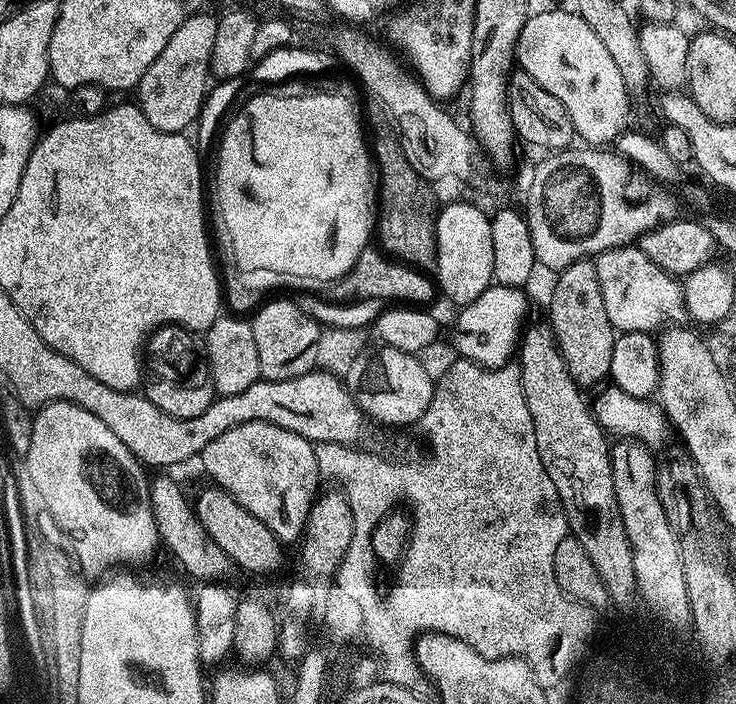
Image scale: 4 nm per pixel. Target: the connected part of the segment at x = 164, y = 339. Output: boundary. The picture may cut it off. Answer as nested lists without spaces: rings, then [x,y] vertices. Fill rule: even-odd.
[[[169,324],[158,329],[149,339],[146,364],[150,369],[146,380],[146,395],[154,402],[154,406],[166,414],[179,420],[189,420],[201,416],[211,406],[216,396],[216,387],[212,381],[206,348],[199,335],[179,324]]]

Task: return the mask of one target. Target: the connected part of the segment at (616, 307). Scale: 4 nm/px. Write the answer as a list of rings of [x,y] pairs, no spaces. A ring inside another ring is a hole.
[[[638,246],[611,248],[595,257],[598,283],[606,304],[607,317],[615,331],[659,333],[680,326],[689,319],[684,301],[684,285],[658,262],[650,262]]]

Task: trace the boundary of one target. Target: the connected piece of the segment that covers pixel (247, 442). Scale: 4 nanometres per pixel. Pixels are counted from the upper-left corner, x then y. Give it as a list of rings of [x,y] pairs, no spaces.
[[[246,422],[242,426],[234,426],[234,430],[226,430],[226,434],[219,438],[214,438],[214,442],[210,442],[210,446],[200,452],[198,464],[216,479],[213,481],[219,487],[225,488],[243,508],[250,510],[250,514],[254,514],[254,518],[258,518],[266,530],[273,532],[281,545],[295,545],[303,536],[304,523],[308,520],[308,512],[318,495],[320,480],[322,481],[322,470],[316,461],[312,441],[290,430],[282,430],[282,426],[274,426],[270,422]]]

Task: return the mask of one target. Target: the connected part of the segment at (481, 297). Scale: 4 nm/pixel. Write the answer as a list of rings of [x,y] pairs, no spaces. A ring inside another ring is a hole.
[[[493,283],[485,292],[478,294],[474,302],[463,305],[456,316],[456,325],[452,328],[452,344],[456,347],[455,355],[465,360],[470,360],[474,364],[479,364],[482,368],[501,368],[504,364],[513,359],[518,348],[518,341],[521,339],[522,329],[525,327],[526,319],[524,315],[528,312],[528,300],[525,293],[518,288],[502,286]]]

